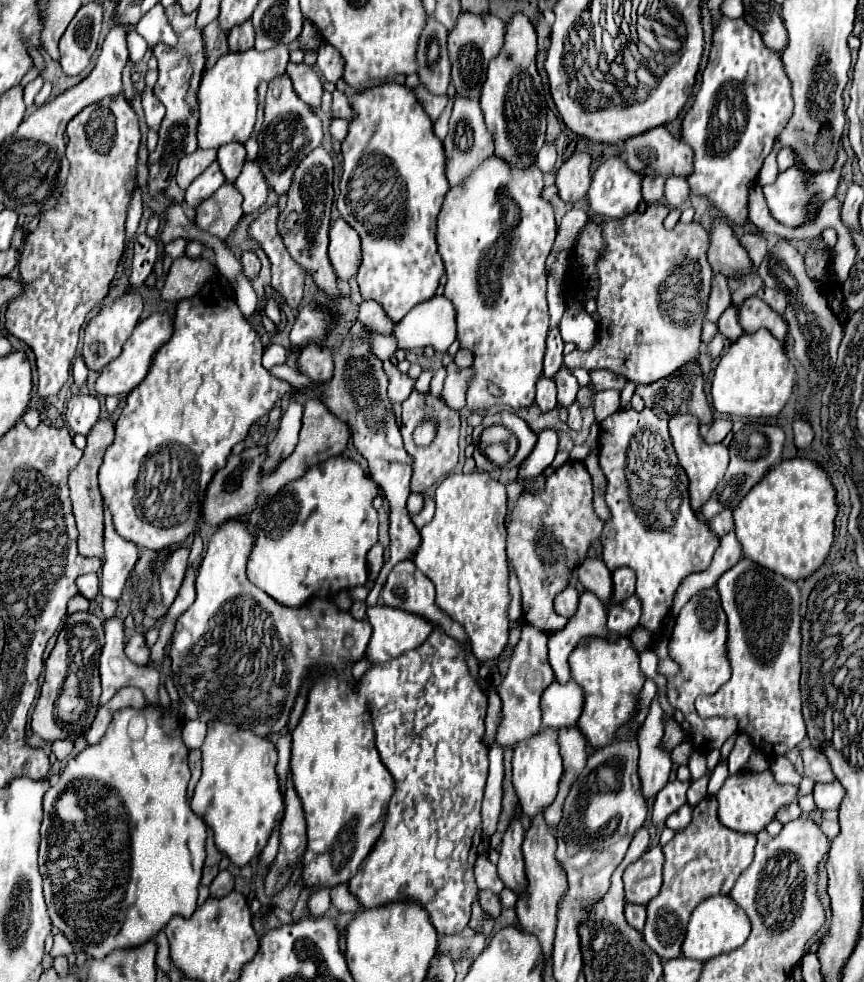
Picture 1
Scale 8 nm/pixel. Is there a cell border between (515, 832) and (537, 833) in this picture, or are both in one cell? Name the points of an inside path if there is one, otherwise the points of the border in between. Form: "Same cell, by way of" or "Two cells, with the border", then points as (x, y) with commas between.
Two cells, with the border (518, 897), (524, 896), (524, 894), (526, 894), (528, 887), (528, 883), (525, 877), (523, 854), (521, 851), (521, 845), (523, 842), (525, 832)

